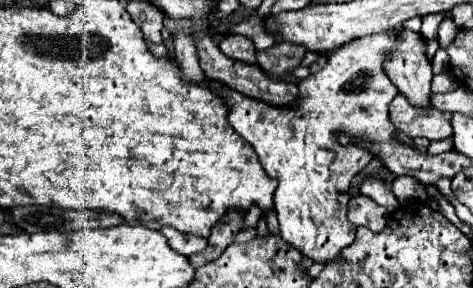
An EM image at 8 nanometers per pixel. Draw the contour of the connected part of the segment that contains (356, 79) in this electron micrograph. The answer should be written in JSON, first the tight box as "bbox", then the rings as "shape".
{"bbox":[209,29,399,263],"shape":[[[397,29],[365,35],[341,45],[337,51],[333,51],[327,57],[327,65],[319,73],[313,73],[299,83],[297,101],[287,107],[277,107],[263,103],[259,99],[251,99],[215,79],[209,81],[211,91],[215,91],[227,103],[231,127],[247,143],[253,145],[265,173],[271,179],[277,179],[279,183],[275,191],[275,209],[277,209],[281,237],[293,247],[301,249],[301,253],[305,257],[311,257],[313,261],[323,261],[323,263],[333,261],[335,257],[339,257],[341,249],[351,245],[351,241],[355,239],[355,227],[347,221],[349,183],[359,171],[363,171],[369,165],[369,161],[375,159],[373,151],[367,147],[341,145],[337,139],[339,133],[345,133],[347,137],[351,137],[351,141],[399,145],[399,139],[395,137],[397,129],[389,119],[389,105],[399,95],[399,89],[391,83],[391,79],[383,69],[383,63],[389,59],[393,45],[399,41],[395,31]]]}

